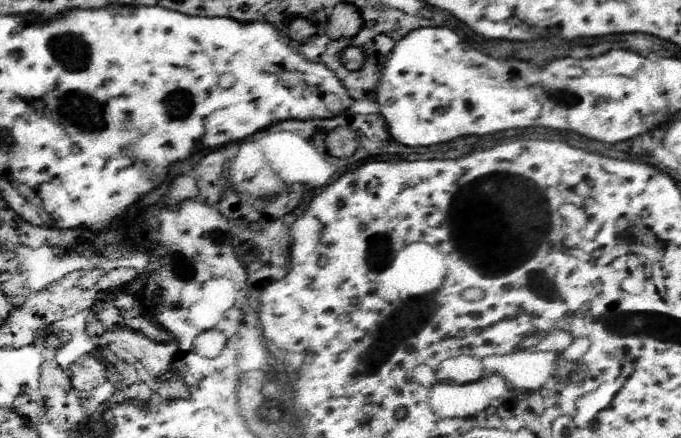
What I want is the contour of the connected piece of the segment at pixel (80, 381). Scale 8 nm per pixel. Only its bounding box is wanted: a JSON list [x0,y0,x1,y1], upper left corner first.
[70,354,108,396]

